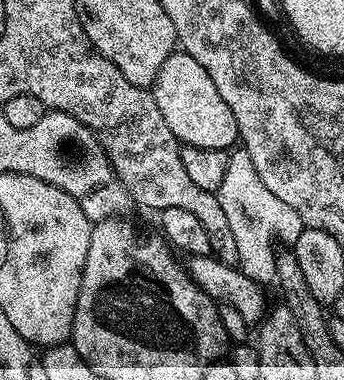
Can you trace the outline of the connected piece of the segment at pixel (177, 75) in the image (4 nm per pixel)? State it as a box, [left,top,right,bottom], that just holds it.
[153,51,239,150]

